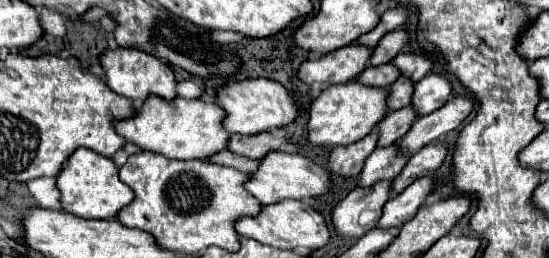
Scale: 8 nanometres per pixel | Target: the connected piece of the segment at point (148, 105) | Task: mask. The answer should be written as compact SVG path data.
M147 97L139 107L135 107L135 115L131 119L117 121L115 129L125 141L167 159L207 159L227 147L229 133L221 127L223 115L221 107L201 99L175 97L173 101L161 101L159 97Z

